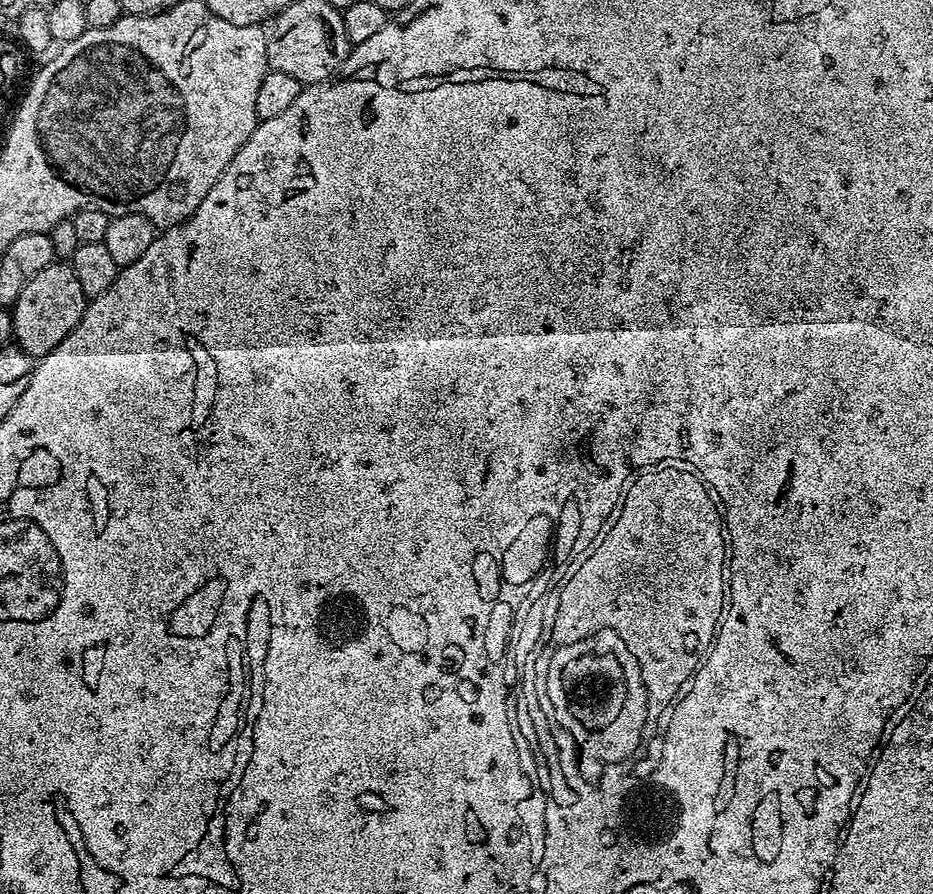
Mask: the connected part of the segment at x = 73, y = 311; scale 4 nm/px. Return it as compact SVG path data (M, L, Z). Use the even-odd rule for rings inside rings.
M53 262L46 266L46 270L38 270L38 274L26 282L22 294L18 294L16 303L11 305L15 343L33 358L50 354L50 350L54 350L54 346L58 346L58 342L62 342L62 338L66 338L66 334L78 326L85 307L86 297L82 286L78 286L71 263Z

